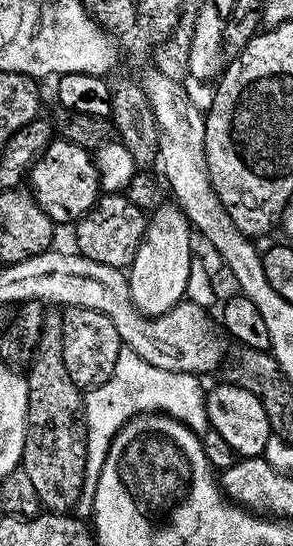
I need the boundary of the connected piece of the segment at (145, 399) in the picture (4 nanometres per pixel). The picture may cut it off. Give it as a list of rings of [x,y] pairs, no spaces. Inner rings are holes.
[[[122,346],[119,357],[115,361],[115,369],[107,381],[98,387],[90,387],[84,392],[85,428],[87,429],[87,461],[85,462],[85,480],[81,496],[75,508],[78,519],[88,520],[93,513],[93,498],[99,481],[99,473],[103,473],[103,461],[107,461],[107,453],[113,438],[125,423],[130,423],[137,415],[169,415],[177,419],[187,429],[191,429],[201,437],[210,429],[205,404],[206,388],[201,388],[202,381],[191,372],[168,372],[143,361],[142,357],[129,347]]]

